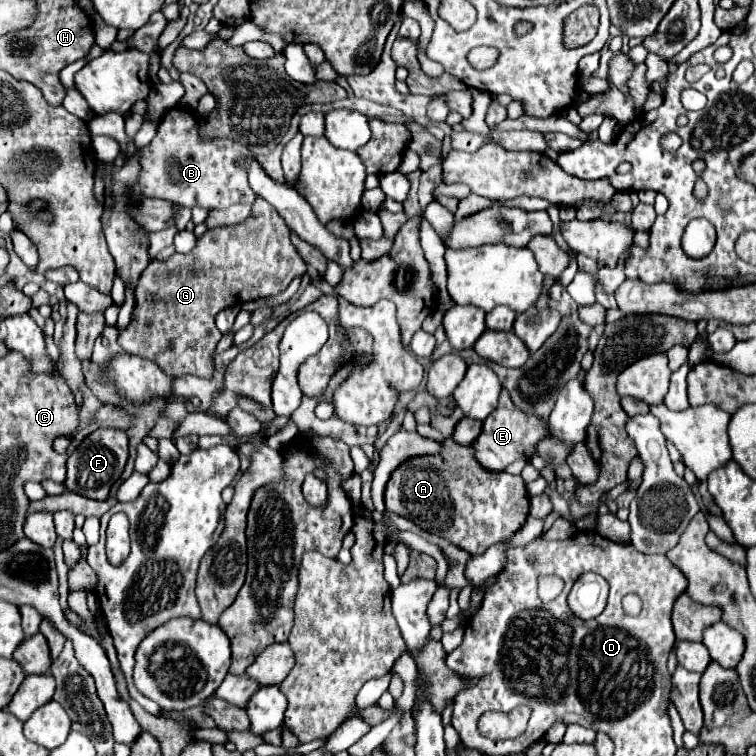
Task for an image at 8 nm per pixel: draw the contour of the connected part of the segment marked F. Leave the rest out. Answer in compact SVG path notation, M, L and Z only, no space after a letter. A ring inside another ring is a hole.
M98 428L88 434L82 444L68 456L68 474L64 486L76 494L82 494L92 500L106 500L112 484L120 478L128 460L128 436L122 430Z

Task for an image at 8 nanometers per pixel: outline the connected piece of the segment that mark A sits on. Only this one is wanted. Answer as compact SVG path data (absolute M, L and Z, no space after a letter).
M452 438L442 442L440 454L404 462L386 484L384 502L388 514L404 516L422 530L438 534L474 556L510 538L526 522L528 514L524 480L508 472L492 474L482 470L474 458L472 446L454 444Z

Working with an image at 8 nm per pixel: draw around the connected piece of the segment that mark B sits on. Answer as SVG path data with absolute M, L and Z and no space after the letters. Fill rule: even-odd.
M168 110L162 116L154 140L140 154L140 190L152 198L164 198L182 206L200 206L206 210L224 210L232 204L252 204L256 194L250 190L244 170L234 166L234 158L244 148L228 138L202 140L196 114L190 110Z

